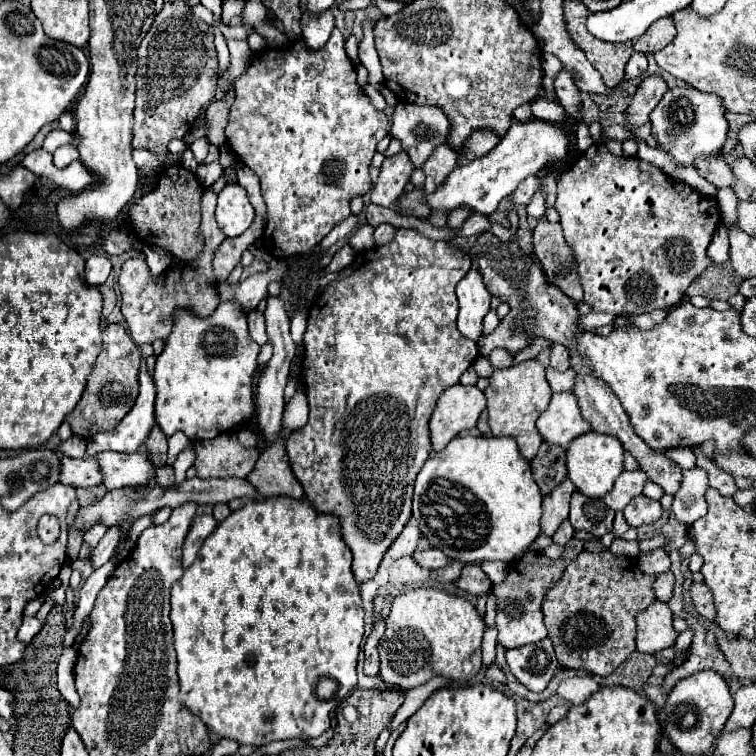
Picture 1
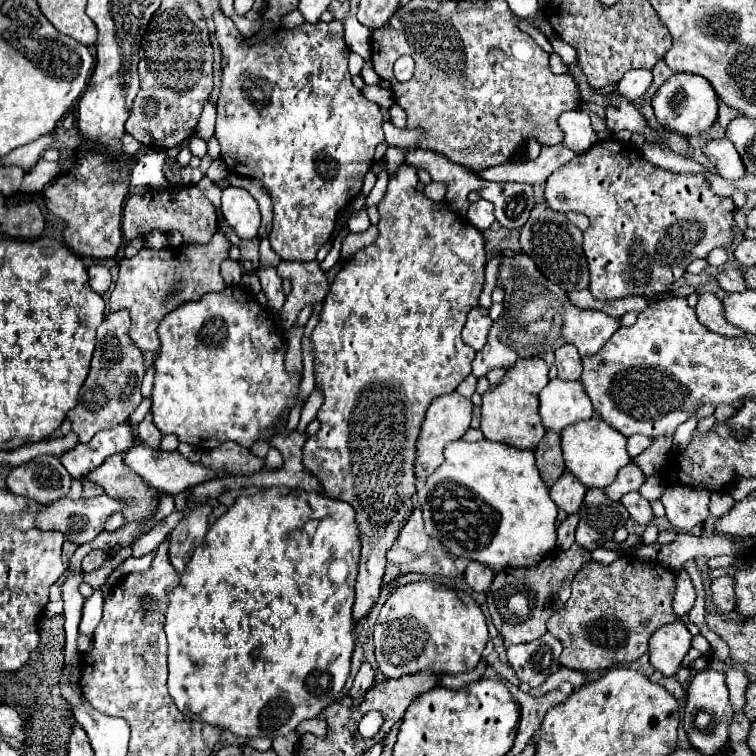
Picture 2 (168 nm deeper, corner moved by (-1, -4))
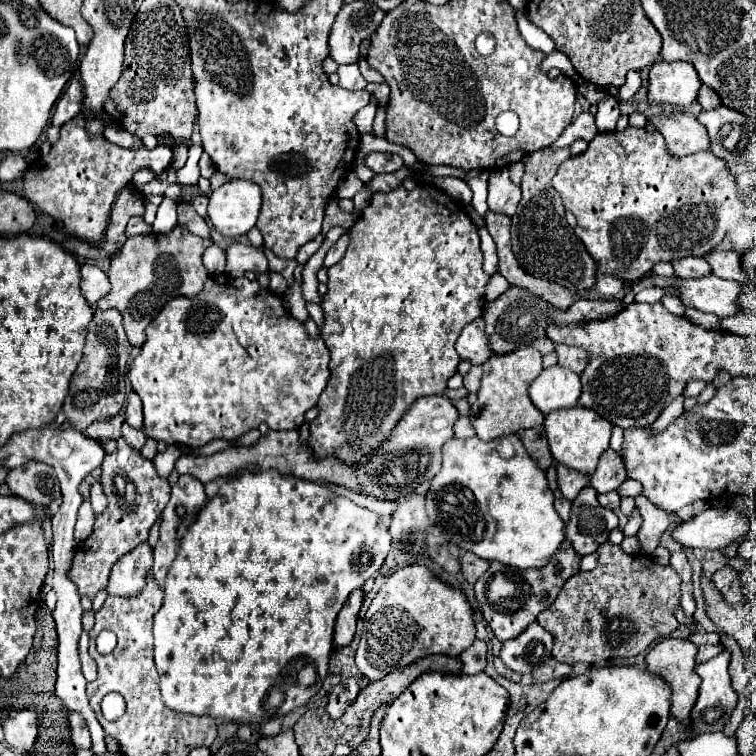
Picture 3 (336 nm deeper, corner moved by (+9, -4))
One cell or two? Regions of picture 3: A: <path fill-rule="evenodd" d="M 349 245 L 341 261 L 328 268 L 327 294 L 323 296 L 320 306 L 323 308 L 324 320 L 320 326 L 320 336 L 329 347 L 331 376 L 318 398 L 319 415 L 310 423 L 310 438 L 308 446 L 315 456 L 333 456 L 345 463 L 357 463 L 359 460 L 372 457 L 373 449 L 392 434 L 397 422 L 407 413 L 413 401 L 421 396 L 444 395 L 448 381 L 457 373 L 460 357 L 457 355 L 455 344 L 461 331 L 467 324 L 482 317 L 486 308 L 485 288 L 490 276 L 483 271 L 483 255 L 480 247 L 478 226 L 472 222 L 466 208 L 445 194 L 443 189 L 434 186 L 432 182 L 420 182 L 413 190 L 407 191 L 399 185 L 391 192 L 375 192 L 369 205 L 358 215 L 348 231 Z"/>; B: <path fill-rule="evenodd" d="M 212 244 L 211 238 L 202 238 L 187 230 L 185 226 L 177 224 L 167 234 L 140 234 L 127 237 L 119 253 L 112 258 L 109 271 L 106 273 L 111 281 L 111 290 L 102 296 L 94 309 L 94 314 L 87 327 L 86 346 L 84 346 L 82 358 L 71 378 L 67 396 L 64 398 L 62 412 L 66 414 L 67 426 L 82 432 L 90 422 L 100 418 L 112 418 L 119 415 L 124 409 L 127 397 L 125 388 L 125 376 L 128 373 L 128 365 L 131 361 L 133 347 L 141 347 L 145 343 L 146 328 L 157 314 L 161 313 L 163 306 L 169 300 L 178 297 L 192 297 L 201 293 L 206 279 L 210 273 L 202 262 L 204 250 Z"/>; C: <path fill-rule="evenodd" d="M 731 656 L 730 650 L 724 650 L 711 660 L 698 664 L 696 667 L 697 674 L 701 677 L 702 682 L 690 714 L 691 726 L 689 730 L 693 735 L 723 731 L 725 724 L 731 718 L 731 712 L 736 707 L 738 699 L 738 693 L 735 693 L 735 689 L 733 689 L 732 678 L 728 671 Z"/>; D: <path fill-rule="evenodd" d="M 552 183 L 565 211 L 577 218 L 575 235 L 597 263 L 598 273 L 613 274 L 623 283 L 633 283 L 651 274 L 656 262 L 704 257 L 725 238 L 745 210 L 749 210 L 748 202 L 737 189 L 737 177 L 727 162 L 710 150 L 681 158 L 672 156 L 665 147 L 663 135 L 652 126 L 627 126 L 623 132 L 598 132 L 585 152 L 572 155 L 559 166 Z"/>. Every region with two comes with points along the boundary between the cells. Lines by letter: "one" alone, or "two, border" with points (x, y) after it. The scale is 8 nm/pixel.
A: one
B: two, border (97, 305), (99, 308), (104, 309), (114, 308), (120, 314), (125, 335), (133, 346)
C: one
D: one

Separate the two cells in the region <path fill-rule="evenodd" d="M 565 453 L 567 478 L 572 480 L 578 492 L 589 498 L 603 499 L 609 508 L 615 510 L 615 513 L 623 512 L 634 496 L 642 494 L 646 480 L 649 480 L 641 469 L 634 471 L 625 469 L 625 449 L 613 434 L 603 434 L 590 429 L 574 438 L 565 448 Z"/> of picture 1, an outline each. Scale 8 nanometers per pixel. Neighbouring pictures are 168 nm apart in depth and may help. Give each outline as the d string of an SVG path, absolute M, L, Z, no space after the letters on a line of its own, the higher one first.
M590 429L585 434L580 434L580 436L574 438L565 448L565 453L567 478L572 480L578 492L589 496L589 498L603 499L625 469L625 449L613 434L603 434Z
M624 469L624 472L614 482L614 486L603 497L603 501L609 508L615 510L615 513L623 512L625 506L634 496L642 494L646 480L649 479L643 470L629 471Z

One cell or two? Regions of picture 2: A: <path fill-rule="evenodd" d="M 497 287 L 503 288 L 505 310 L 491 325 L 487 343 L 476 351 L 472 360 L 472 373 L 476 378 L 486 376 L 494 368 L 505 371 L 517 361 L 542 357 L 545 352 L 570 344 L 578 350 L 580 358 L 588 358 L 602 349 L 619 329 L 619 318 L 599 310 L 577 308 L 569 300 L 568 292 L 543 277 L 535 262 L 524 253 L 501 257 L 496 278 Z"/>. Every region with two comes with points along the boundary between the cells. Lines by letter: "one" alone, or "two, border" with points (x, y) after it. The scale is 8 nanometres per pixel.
A: one

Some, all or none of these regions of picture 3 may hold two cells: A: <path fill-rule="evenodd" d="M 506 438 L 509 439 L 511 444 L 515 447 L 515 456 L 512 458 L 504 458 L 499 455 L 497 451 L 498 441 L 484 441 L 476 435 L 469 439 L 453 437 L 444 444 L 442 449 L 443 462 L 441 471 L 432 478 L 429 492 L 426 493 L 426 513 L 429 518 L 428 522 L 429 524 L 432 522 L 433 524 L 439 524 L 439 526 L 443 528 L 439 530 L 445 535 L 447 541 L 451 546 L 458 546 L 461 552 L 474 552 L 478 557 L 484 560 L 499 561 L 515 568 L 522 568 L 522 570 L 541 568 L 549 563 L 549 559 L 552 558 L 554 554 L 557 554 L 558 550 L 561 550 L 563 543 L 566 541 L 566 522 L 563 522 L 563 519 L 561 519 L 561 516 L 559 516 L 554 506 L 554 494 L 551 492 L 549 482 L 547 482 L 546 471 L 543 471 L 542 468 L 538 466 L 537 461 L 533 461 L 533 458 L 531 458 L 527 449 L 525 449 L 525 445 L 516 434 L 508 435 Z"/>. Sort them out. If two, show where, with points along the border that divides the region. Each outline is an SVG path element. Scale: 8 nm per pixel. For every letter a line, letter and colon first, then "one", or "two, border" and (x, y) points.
A: one

